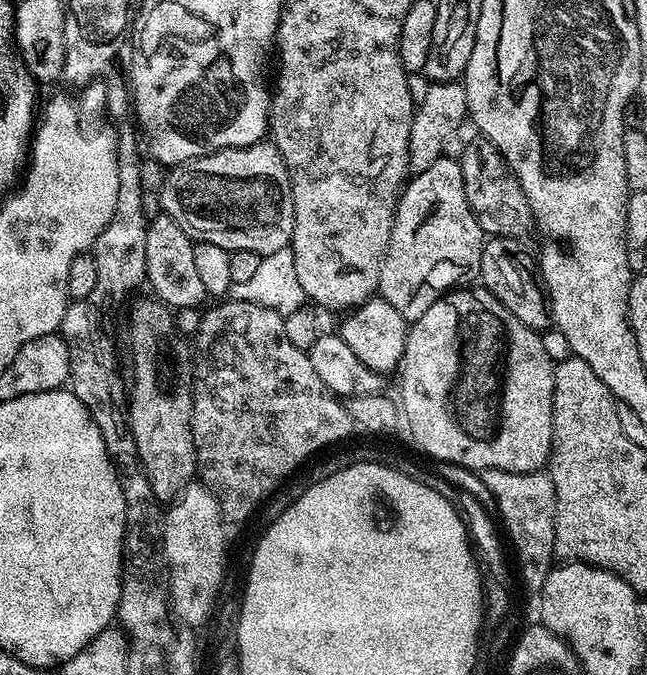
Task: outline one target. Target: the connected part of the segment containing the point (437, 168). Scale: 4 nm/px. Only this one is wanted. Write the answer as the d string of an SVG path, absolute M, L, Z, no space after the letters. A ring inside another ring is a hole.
M436 160L434 166L415 173L405 183L400 199L396 201L396 217L390 234L388 253L380 265L379 295L386 302L390 302L390 306L394 306L394 310L398 310L404 320L411 322L422 318L422 314L426 314L426 310L430 310L430 306L434 306L434 302L445 292L467 281L464 279L471 272L472 275L479 273L485 239L485 234L476 221L476 215L468 205L460 160Z

